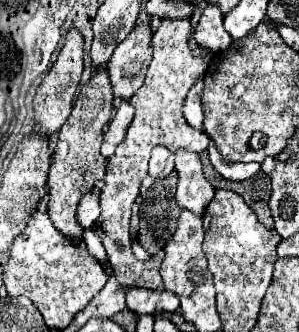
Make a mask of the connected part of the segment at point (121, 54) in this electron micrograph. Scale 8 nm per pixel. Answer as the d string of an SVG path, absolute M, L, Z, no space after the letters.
M140 23L114 49L108 61L108 75L116 97L130 99L142 87L148 63L152 59L152 29L150 23Z

